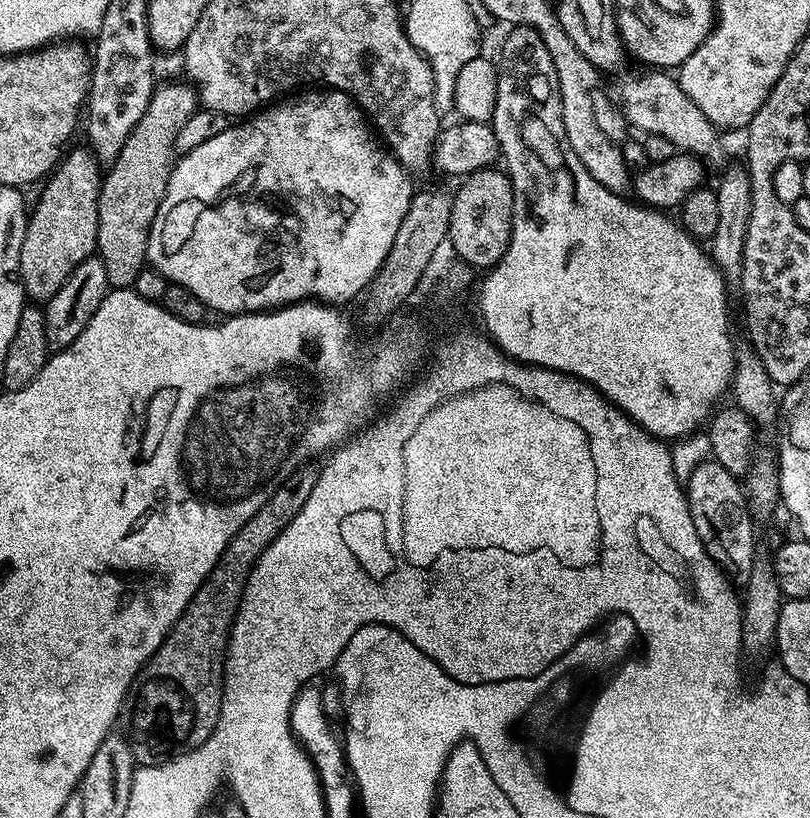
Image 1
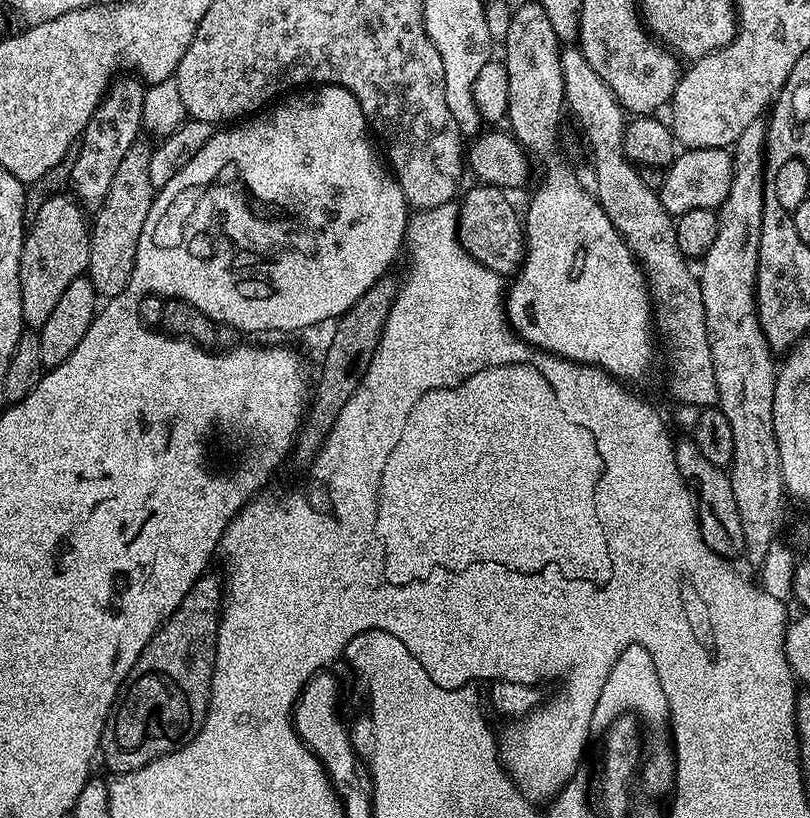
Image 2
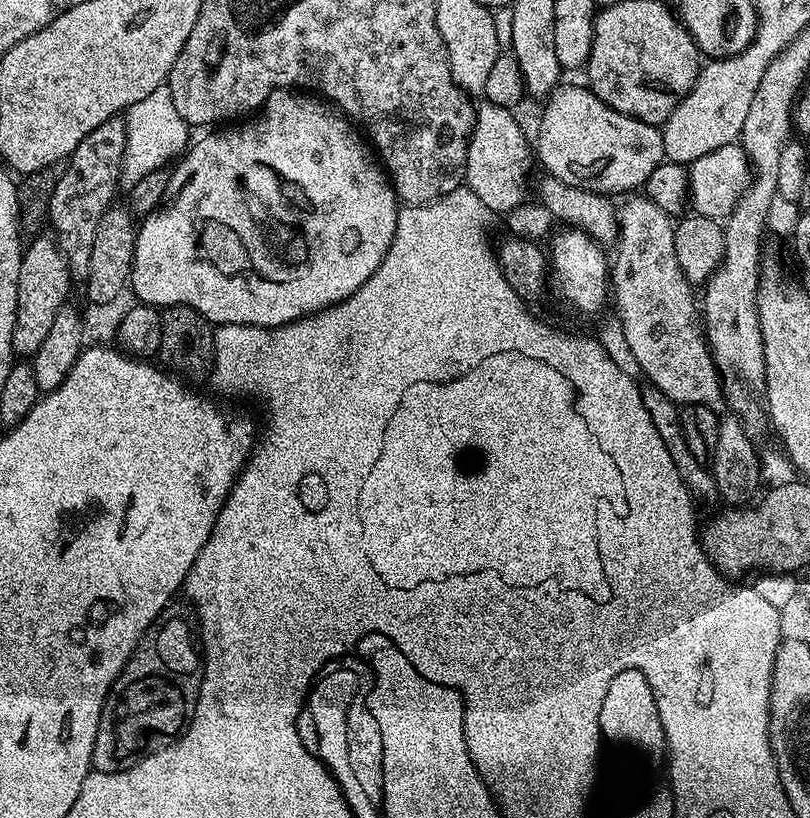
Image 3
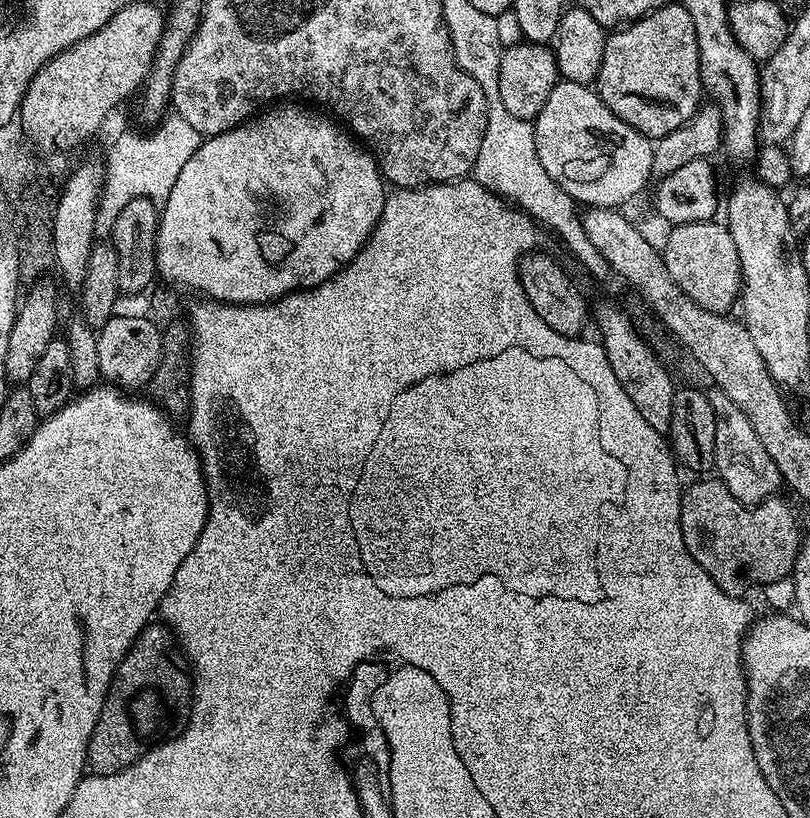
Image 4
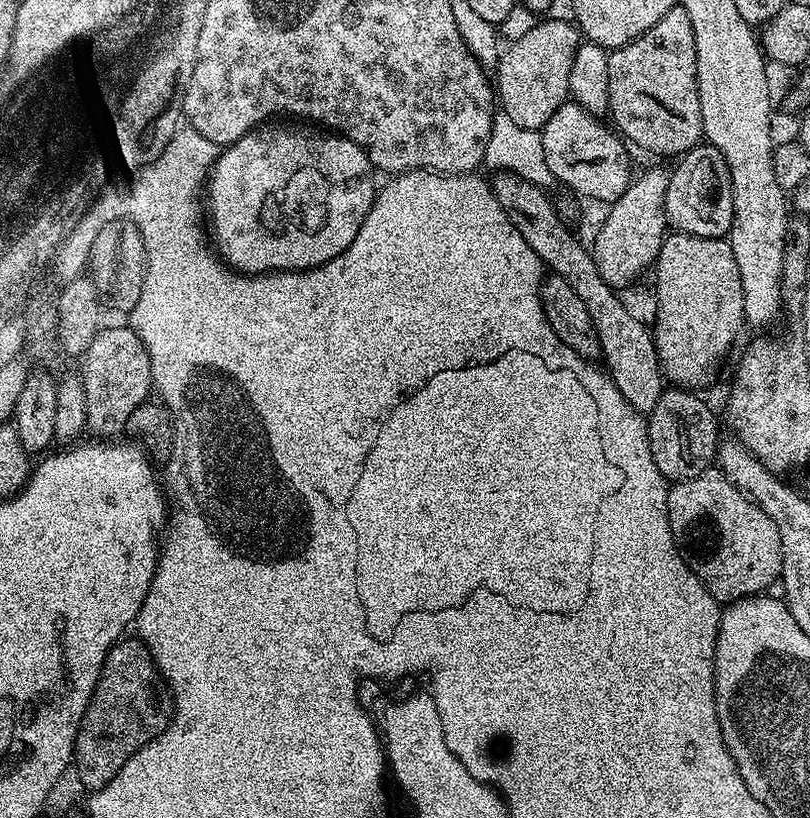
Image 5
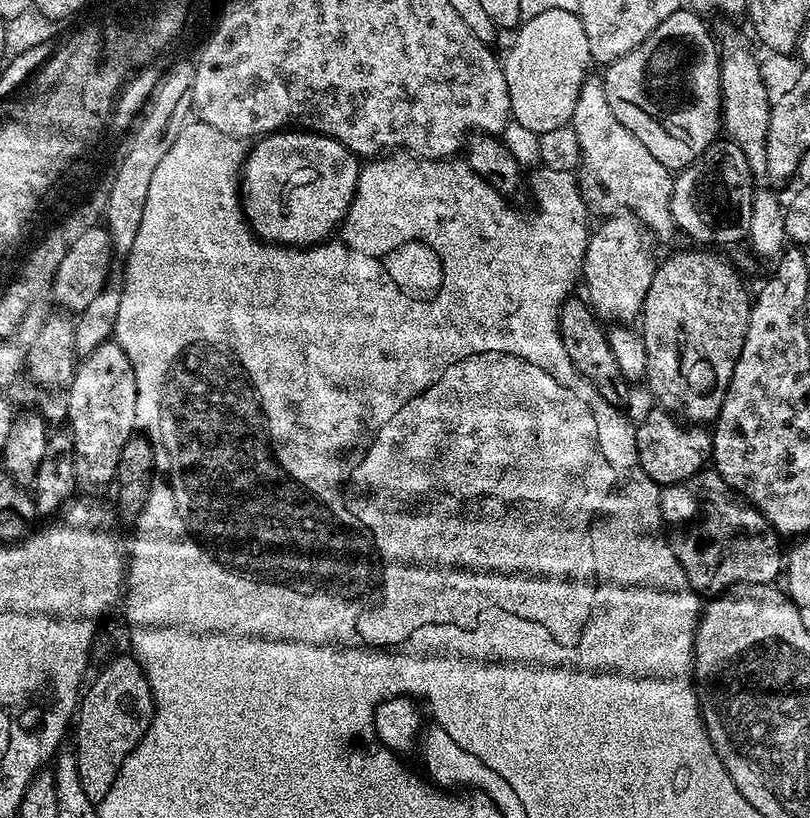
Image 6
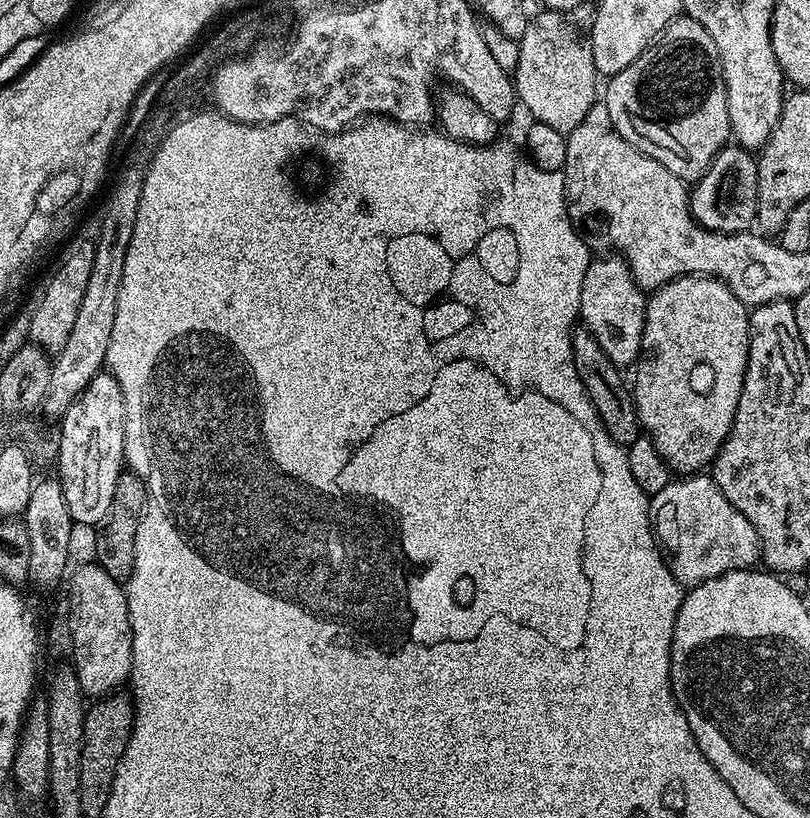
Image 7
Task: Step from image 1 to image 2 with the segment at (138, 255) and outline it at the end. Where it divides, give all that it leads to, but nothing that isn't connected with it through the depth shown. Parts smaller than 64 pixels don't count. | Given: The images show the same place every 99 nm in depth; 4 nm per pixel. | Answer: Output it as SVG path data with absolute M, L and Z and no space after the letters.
M143 142L132 144L130 150L126 150L126 158L122 158L114 173L114 182L110 182L110 190L106 190L102 206L95 209L91 217L90 258L86 275L97 297L111 298L128 291L134 258L138 254L138 234L142 234L142 226L146 226L146 214L150 214L154 199L150 182L151 153L152 148Z

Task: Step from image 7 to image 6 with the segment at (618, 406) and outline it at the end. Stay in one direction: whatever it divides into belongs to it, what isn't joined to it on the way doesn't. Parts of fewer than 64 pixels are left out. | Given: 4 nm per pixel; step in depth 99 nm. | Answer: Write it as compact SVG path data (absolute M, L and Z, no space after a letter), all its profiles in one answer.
M569 298L560 307L558 314L558 330L562 338L562 346L566 346L566 354L570 354L570 362L592 383L594 390L606 398L606 402L617 406L623 405L623 400L628 396L630 382L622 374L617 359L610 348L608 333L599 316L592 310L587 299Z

